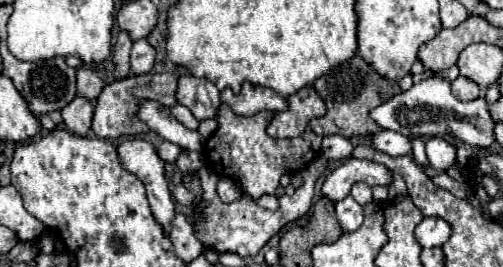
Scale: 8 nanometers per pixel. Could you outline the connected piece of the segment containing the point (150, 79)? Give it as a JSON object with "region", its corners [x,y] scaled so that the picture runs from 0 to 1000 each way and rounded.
{"region":[[[290,273],[290,281],[266,281],[266,288],[247,288],[239,303],[227,303],[219,318],[207,318],[199,363],[191,371],[187,401],[187,446],[183,446],[183,491],[199,521],[231,521],[239,506],[278,506],[290,498],[294,476],[270,438],[274,386],[290,371],[310,371],[330,401],[350,393],[350,311],[354,281],[346,273]]]}

